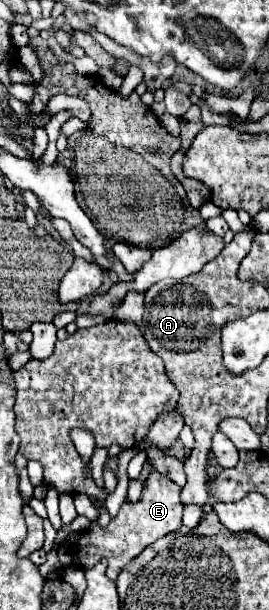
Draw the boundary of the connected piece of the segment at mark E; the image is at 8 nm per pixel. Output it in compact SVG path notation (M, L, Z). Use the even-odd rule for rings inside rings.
M150 472L146 486L142 490L142 496L138 502L126 500L120 506L120 512L110 520L108 526L98 526L96 522L90 522L90 526L80 534L76 546L68 546L72 564L76 568L88 570L94 564L100 562L100 558L108 560L108 578L116 580L122 566L126 566L130 560L134 560L148 544L156 542L158 538L166 536L168 532L174 532L182 526L182 500L180 500L180 486L176 486L172 480L158 472Z

